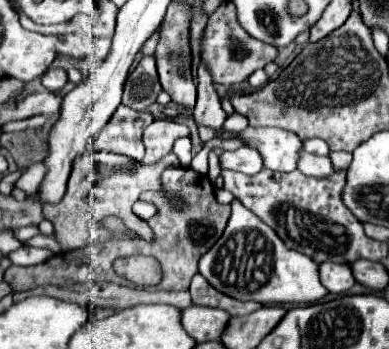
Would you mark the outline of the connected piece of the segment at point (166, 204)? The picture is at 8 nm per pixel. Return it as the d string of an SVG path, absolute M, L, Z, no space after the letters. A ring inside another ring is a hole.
M165 169L163 175L163 191L161 193L145 193L141 199L157 205L157 215L147 223L153 227L155 239L151 241L151 255L163 267L163 279L159 285L149 287L151 291L183 291L189 289L191 277L197 273L197 261L203 253L207 253L213 243L223 235L223 229L229 221L231 207L215 201L215 191L207 175L199 175L191 169ZM169 195L177 195L181 207L173 205Z

